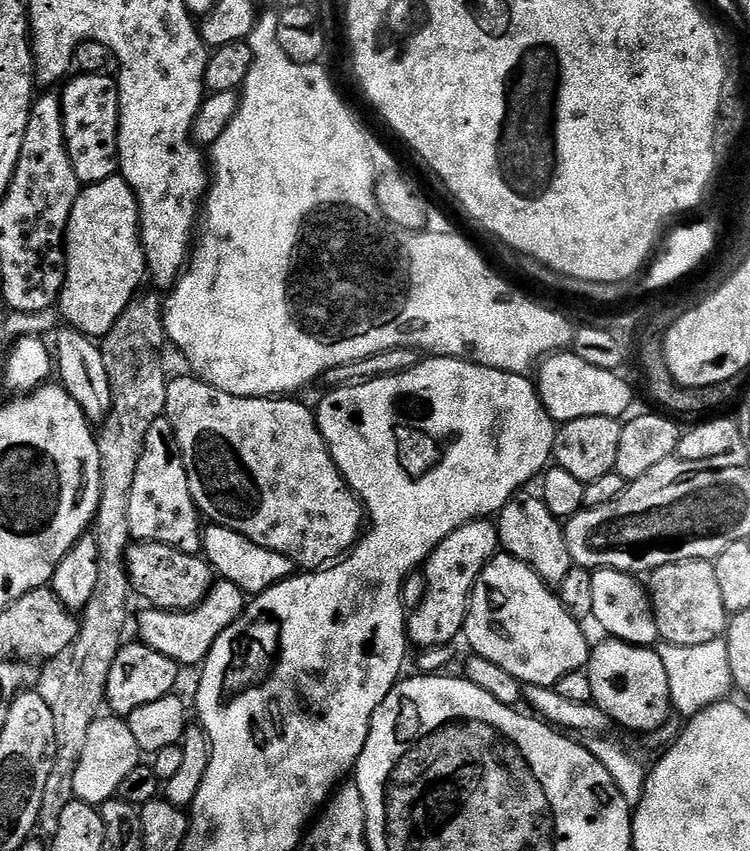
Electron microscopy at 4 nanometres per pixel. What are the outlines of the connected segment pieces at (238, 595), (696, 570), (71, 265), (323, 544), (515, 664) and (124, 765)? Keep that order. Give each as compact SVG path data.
M217 579L208 591L208 597L197 608L185 612L163 612L160 608L145 607L140 617L135 617L134 628L140 631L139 639L150 646L150 650L158 650L158 654L166 654L173 662L181 666L187 664L203 665L210 654L214 642L224 633L237 618L243 616L246 607L246 594L234 582Z
M687 560L674 562L661 568L655 568L647 577L648 599L652 601L652 613L660 631L660 640L674 646L702 646L702 642L714 642L721 639L728 628L730 614L726 602L722 602L722 593L718 586L718 574L711 560Z
M119 174L81 187L74 210L70 210L66 237L64 289L58 301L63 323L83 336L107 336L128 303L136 299L143 280L146 265L140 244L140 207L134 190Z
M195 375L180 376L169 379L168 389L166 390L166 406L164 411L169 422L174 426L176 441L180 447L180 453L186 466L186 474L190 482L190 494L194 498L196 507L211 523L220 524L224 528L234 530L250 542L262 546L266 550L274 550L278 554L286 554L293 562L293 565L299 566L304 570L319 570L333 562L345 557L360 539L362 529L366 524L366 513L364 505L361 504L358 497L352 493L352 488L344 481L344 475L338 470L330 450L320 433L320 427L316 421L316 413L310 407L299 404L296 398L265 398L262 396L235 396L226 394L218 390L213 384L207 384L206 381L197 378Z
M497 554L493 560L488 562L488 565L482 570L482 574L478 578L478 582L472 591L472 598L468 601L468 617L464 623L463 639L468 639L468 644L472 647L471 651L475 655L482 658L490 658L490 662L494 662L494 666L502 666L502 670L507 670L508 673L514 674L514 678L519 680L521 685L533 684L534 686L546 686L551 688L556 685L562 677L571 672L579 672L587 665L590 655L590 643L584 637L581 621L576 620L562 606L559 595L549 585L542 582L542 578L538 578L538 574L534 574L534 570L530 570L530 566L526 566L522 562L518 562L513 556L507 554Z
M116 714L101 715L90 726L86 733L86 747L82 750L82 758L78 762L78 770L74 770L74 797L87 804L102 805L119 793L126 774L142 763L142 753L138 742L134 742L134 734L130 731L127 719Z

